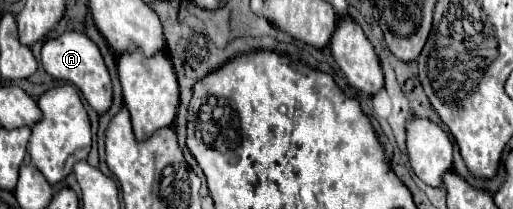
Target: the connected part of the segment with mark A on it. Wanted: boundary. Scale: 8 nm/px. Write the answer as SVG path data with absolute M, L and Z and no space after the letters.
M65 30L61 36L51 38L43 44L41 48L41 64L45 68L47 74L51 74L57 80L65 80L73 86L77 86L85 100L89 102L89 106L97 112L103 114L109 110L111 106L111 98L113 98L113 90L111 90L111 78L109 72L105 68L105 62L101 58L99 48L95 46L93 40L89 40L83 32L77 30Z

